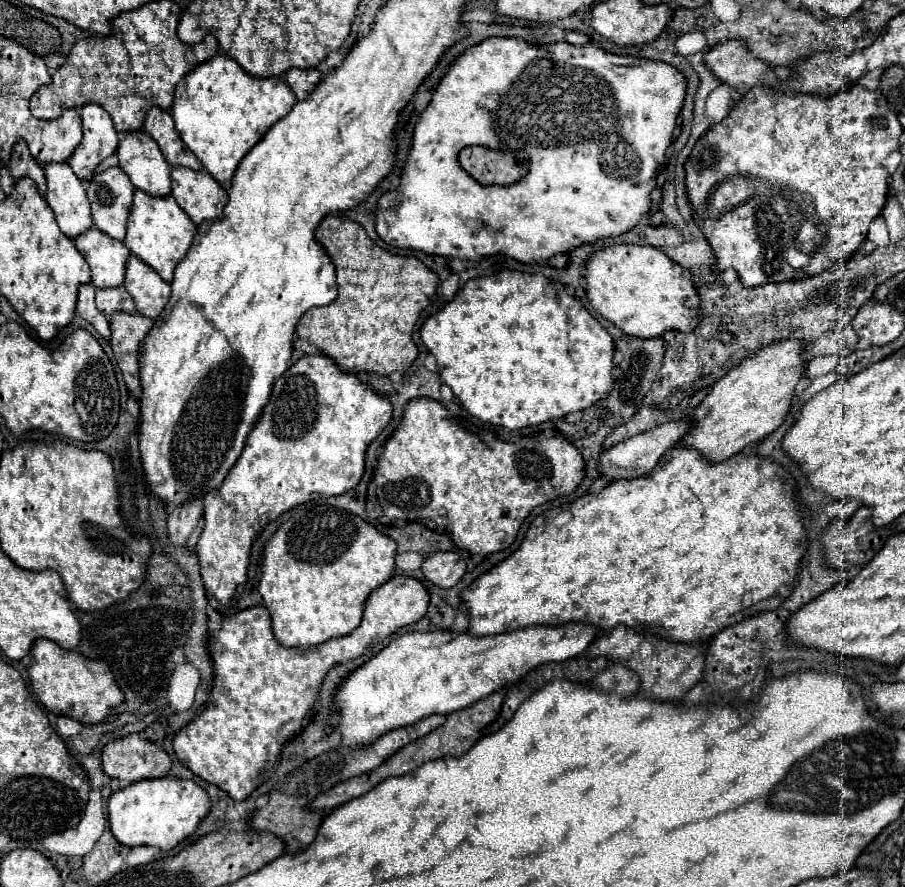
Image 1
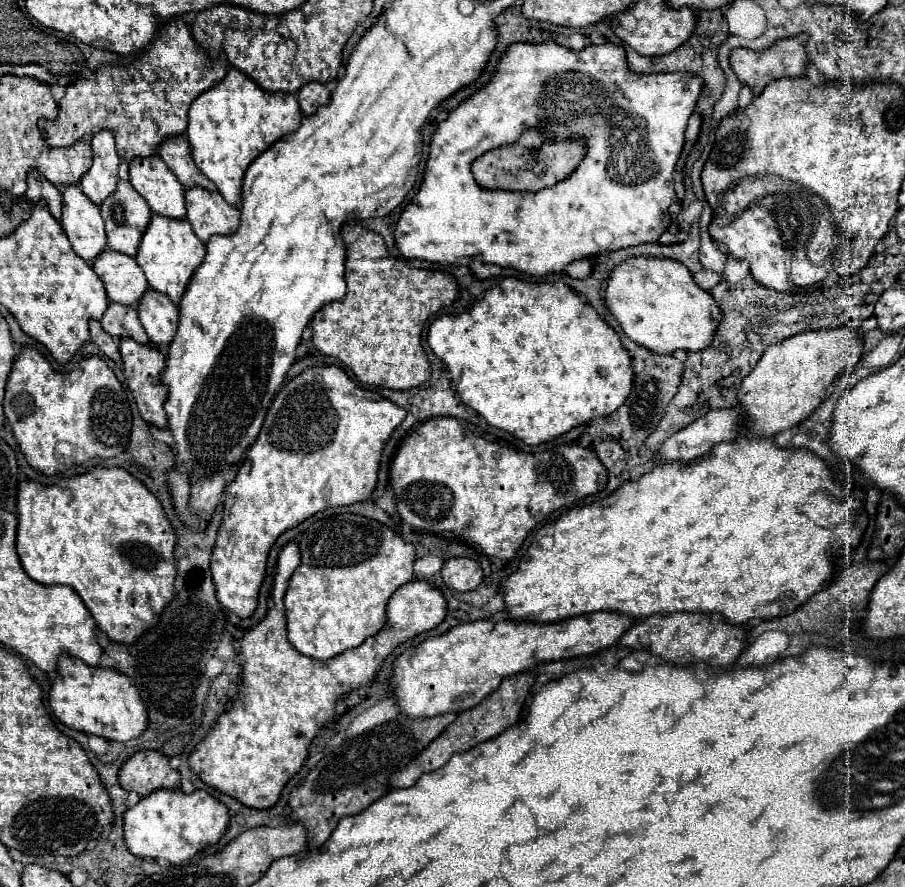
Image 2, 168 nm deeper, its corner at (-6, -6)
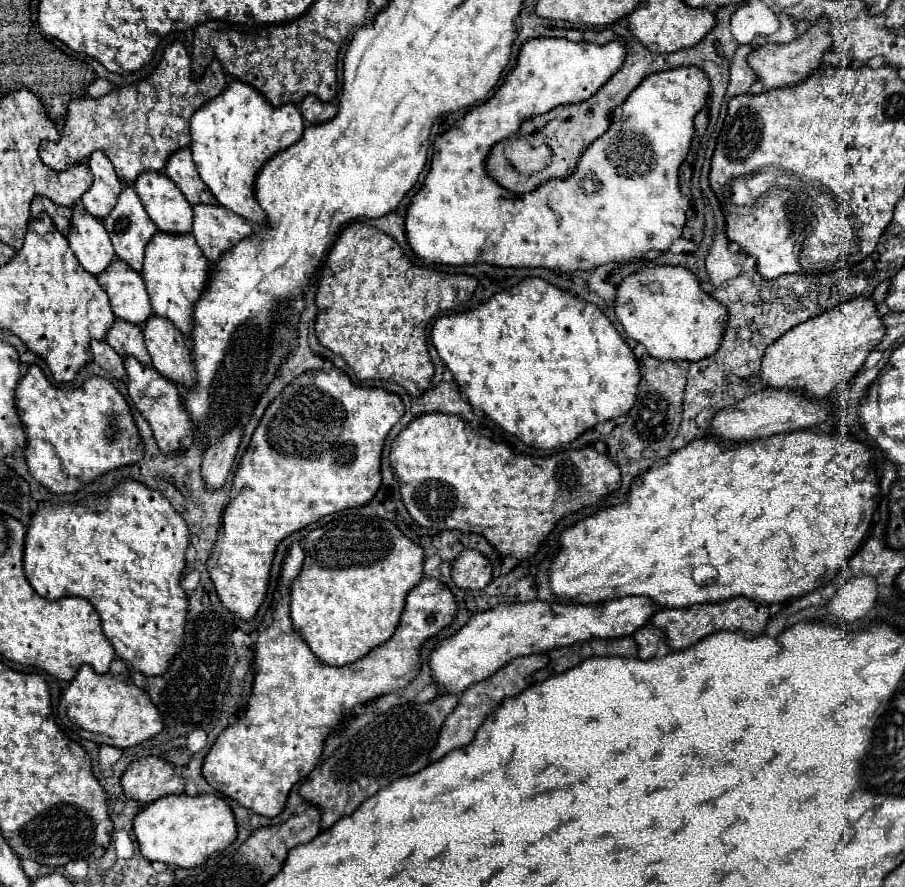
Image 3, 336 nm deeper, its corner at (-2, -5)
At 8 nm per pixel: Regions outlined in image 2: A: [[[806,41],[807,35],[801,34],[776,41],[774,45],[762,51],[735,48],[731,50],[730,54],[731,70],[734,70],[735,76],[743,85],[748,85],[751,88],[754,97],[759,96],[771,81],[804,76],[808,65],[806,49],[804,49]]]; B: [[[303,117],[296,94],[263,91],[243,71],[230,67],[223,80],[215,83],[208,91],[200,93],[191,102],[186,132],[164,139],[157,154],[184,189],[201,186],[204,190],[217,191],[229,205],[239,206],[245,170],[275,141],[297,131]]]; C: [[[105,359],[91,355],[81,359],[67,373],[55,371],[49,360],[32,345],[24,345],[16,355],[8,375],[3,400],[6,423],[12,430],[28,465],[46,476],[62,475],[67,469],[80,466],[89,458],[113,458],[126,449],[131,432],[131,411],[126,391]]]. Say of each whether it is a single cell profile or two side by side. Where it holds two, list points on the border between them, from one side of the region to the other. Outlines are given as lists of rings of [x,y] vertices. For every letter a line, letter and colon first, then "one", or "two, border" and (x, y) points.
A: one
B: two, border (186, 132), (194, 164), (216, 186), (217, 190)
C: one

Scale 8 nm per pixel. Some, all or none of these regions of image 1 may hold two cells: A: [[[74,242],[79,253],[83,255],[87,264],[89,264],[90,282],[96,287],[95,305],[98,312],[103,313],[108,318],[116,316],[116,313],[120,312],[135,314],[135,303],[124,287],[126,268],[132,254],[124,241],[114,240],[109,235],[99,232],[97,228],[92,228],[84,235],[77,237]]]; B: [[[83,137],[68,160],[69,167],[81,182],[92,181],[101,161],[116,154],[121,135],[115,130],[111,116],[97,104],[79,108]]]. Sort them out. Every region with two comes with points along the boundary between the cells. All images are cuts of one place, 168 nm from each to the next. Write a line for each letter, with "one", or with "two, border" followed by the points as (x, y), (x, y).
A: two, border (123, 286), (109, 287), (96, 288)
B: one

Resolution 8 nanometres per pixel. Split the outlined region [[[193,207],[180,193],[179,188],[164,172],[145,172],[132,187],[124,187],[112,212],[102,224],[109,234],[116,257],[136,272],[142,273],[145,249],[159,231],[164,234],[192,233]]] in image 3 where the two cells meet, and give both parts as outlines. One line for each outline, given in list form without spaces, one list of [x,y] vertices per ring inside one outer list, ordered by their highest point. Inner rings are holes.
[[[145,172],[133,187],[159,232],[192,233],[193,207],[164,172]]]
[[[133,186],[123,188],[112,212],[103,219],[102,224],[110,236],[116,257],[131,266],[136,272],[142,273],[145,249],[158,230],[151,217],[146,214],[146,210]]]

